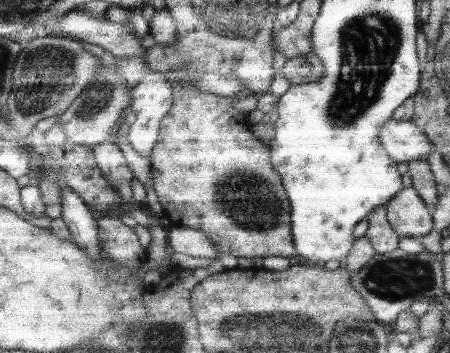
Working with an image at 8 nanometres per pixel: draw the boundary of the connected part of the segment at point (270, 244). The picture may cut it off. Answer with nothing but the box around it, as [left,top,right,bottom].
[150,84,296,258]

